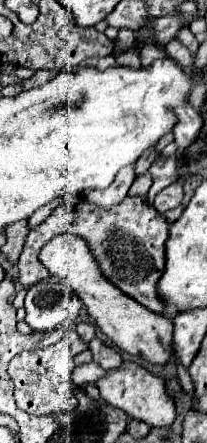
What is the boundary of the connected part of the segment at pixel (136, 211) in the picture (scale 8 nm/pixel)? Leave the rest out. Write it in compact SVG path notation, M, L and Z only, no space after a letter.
M126 198L124 202L120 202L110 210L90 206L90 202L80 202L76 210L62 204L46 218L46 222L30 230L30 234L26 236L24 250L18 260L18 268L20 268L18 280L24 286L32 286L40 280L46 280L50 274L38 262L40 248L56 234L74 234L74 236L82 236L88 242L92 254L98 258L102 266L104 276L110 282L114 282L114 286L118 286L124 294L132 296L148 310L162 314L166 302L158 294L158 280L164 274L164 266L166 266L164 246L168 240L168 232L170 232L168 222L164 220L162 214L150 208L146 198Z

